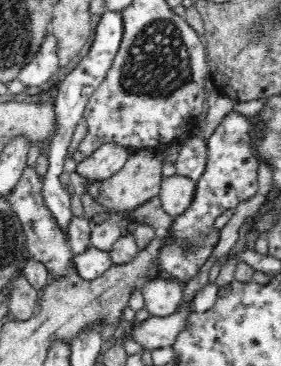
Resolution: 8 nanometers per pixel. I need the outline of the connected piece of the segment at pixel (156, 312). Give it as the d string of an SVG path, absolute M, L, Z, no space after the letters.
M158 276L140 286L144 299L143 308L150 316L168 317L177 311L182 299L183 283L176 279Z

